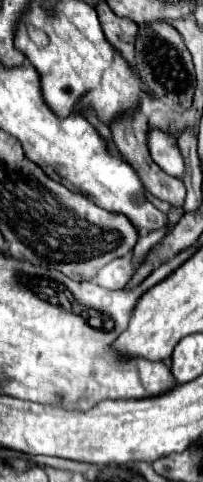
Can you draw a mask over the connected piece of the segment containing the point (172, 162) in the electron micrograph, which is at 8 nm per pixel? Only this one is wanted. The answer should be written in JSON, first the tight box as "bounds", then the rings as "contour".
{"bounds":[149,129,185,177],"contour":[[[151,129],[149,131],[149,151],[153,161],[169,175],[173,177],[183,177],[185,173],[185,165],[183,165],[183,157],[179,153],[179,147],[161,131]]]}

